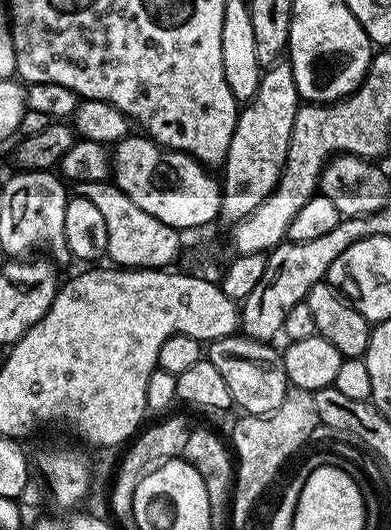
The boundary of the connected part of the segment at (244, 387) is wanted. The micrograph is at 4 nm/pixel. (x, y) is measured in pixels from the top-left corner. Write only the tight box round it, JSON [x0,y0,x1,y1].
[206,332,289,414]

